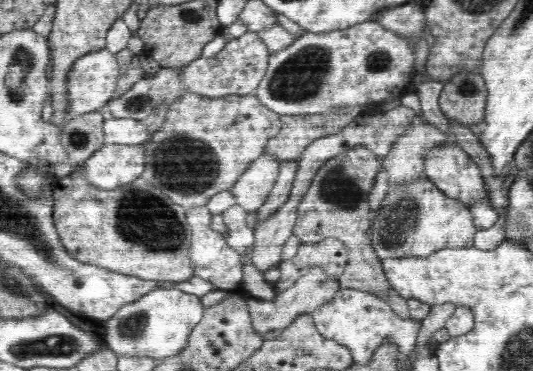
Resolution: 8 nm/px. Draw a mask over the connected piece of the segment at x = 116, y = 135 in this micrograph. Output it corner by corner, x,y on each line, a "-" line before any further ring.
110,118
103,122
105,143
110,145
145,145
151,138
143,121
125,118

